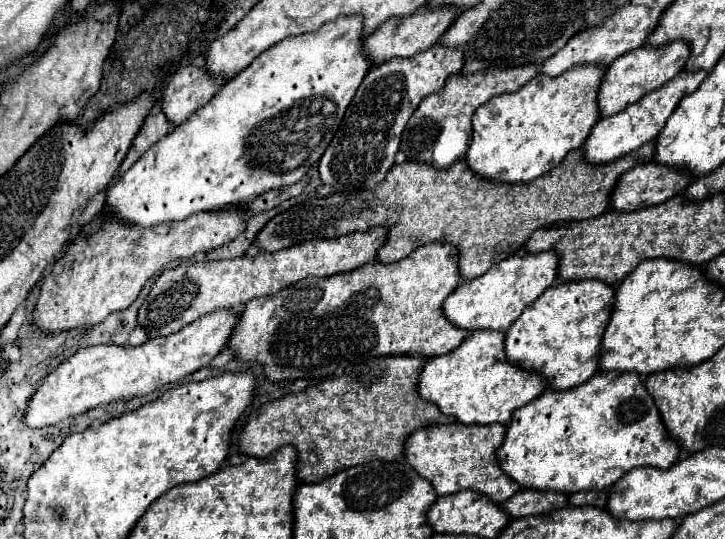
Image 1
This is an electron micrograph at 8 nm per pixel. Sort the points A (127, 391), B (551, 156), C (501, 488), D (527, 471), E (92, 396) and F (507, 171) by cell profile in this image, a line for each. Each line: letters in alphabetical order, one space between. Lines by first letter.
A E
B F
C
D

